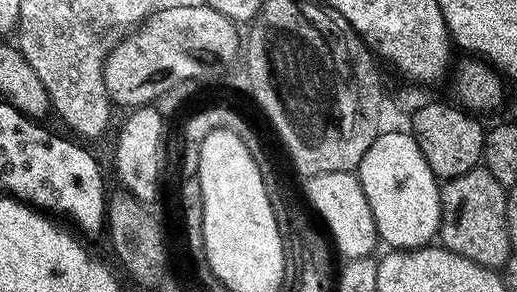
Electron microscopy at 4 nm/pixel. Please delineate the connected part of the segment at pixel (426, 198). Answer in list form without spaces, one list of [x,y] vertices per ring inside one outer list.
[[[409,131],[379,134],[359,162],[356,175],[368,198],[378,239],[394,250],[425,248],[440,226],[440,181]]]

